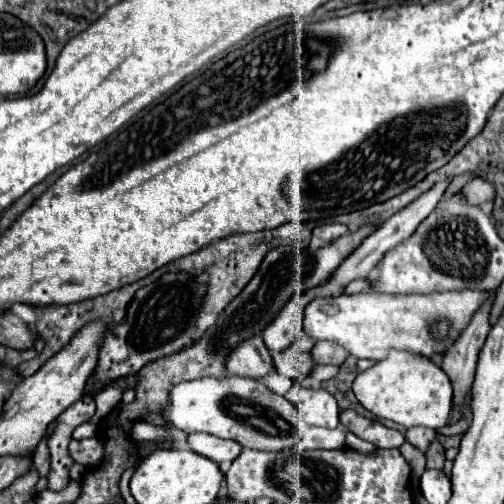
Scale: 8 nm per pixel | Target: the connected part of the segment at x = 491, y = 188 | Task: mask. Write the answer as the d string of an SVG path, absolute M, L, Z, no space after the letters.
M473 179L473 181L469 181L469 183L463 187L463 191L465 191L467 195L471 195L471 199L475 199L475 203L493 201L493 197L495 197L495 193L497 193L495 185L489 183L489 181L485 181L485 179Z

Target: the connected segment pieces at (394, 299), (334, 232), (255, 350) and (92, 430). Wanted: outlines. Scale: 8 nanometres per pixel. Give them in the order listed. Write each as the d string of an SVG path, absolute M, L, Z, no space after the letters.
M447 291L429 295L387 295L387 293L359 293L359 295L335 295L319 297L307 303L303 329L313 341L333 341L341 345L353 357L365 357L379 361L387 355L387 349L411 349L413 353L433 357L443 353L445 345L433 339L429 325L437 319L451 321L451 335L459 337L467 327L475 309L489 297L479 291Z
M329 223L329 225L319 225L313 229L313 247L323 247L327 243L331 243L331 239L345 235L349 229L347 225L341 223Z
M255 337L255 339L247 339L243 347L237 347L233 351L231 359L227 361L227 371L231 375L239 375L247 379L261 379L273 373L275 365L263 339Z
M91 422L81 424L72 433L72 438L76 440L81 440L95 436L97 436L97 426Z

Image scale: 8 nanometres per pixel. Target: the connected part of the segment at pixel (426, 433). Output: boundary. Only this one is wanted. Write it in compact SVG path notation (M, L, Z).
M411 427L407 429L407 441L411 445L415 445L417 449L425 451L429 447L429 443L435 439L435 429L429 429L429 427Z

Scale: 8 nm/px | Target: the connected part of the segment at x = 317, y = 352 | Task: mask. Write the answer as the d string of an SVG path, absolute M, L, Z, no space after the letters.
M315 343L315 347L311 349L311 357L313 357L313 365L341 365L347 355L343 355L343 351L339 351L339 347L331 347L331 343Z

